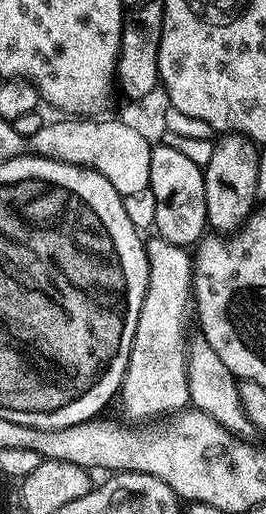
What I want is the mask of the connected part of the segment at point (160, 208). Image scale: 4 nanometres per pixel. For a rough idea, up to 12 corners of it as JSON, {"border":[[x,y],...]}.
{"border":[[175,149],[150,153],[154,227],[203,238],[206,176]]}

